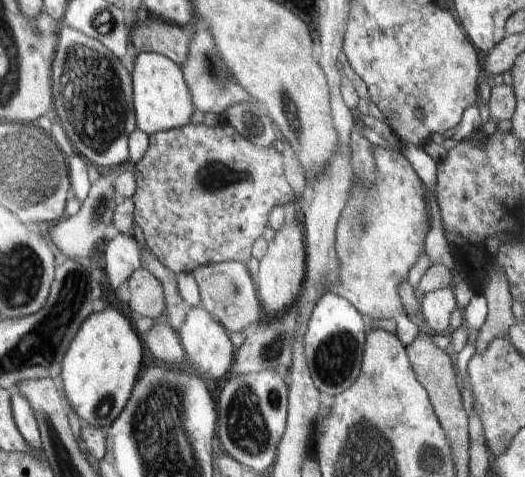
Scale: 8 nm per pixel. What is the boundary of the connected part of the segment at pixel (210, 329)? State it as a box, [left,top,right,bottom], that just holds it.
[181,306,236,380]

